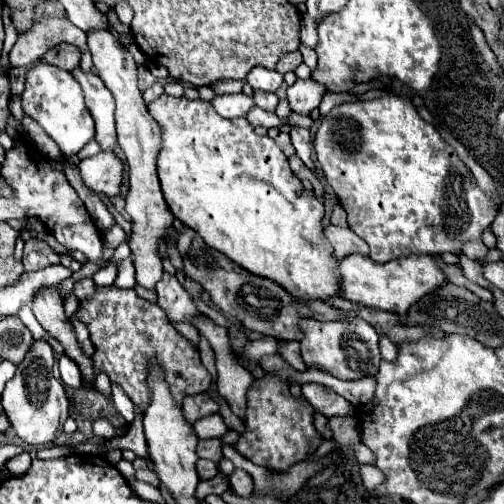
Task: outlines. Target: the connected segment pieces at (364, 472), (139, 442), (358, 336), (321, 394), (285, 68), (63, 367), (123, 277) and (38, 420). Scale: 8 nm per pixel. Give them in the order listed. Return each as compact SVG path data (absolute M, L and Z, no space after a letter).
M359 464L362 482L368 491L374 490L384 480L384 475L371 465Z
M136 410L136 420L132 426L128 426L128 432L124 436L118 436L114 446L108 446L106 452L110 450L132 450L138 458L146 458L146 438L144 438L144 428L142 428L142 412Z
M302 318L300 328L304 332L300 348L306 366L324 370L338 380L358 380L378 374L382 360L378 350L378 334L364 320L354 318L352 322L316 322L312 318Z
M302 384L302 394L304 398L316 408L316 412L324 414L326 418L332 416L348 416L354 412L352 404L344 400L340 394L330 390L328 386L322 384Z
M299 50L284 54L276 65L276 70L281 74L294 71L301 63L302 55Z
M62 354L58 368L60 368L62 382L64 382L66 386L70 386L70 388L80 388L80 384L82 384L82 372L80 372L78 364L76 364L72 358L68 358L66 354Z
M124 260L118 264L118 276L114 282L118 288L134 288L136 286L136 278L134 278L134 264L132 260Z
M34 340L24 360L18 364L12 380L6 382L2 392L2 408L14 432L30 446L50 446L62 432L68 414L68 398L64 386L52 376L54 350L44 340Z

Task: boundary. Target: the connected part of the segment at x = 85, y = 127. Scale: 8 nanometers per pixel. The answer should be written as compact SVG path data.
M36 64L32 70L28 70L26 88L22 92L22 108L46 130L46 134L68 158L80 152L82 146L94 138L94 120L84 104L80 84L66 70L60 70L50 64Z

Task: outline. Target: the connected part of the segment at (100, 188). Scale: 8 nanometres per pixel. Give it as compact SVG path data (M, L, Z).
M102 150L96 156L88 156L78 162L78 168L90 190L104 194L108 198L120 194L124 166L114 152Z

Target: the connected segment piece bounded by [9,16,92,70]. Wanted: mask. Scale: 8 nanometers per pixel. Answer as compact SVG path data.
M42 16L40 22L34 22L32 28L26 34L22 34L22 38L18 38L18 42L9 53L9 62L12 67L32 64L52 46L62 42L83 47L80 67L84 70L92 68L92 56L87 46L86 33L72 22L68 22L66 18L50 18L50 16Z

